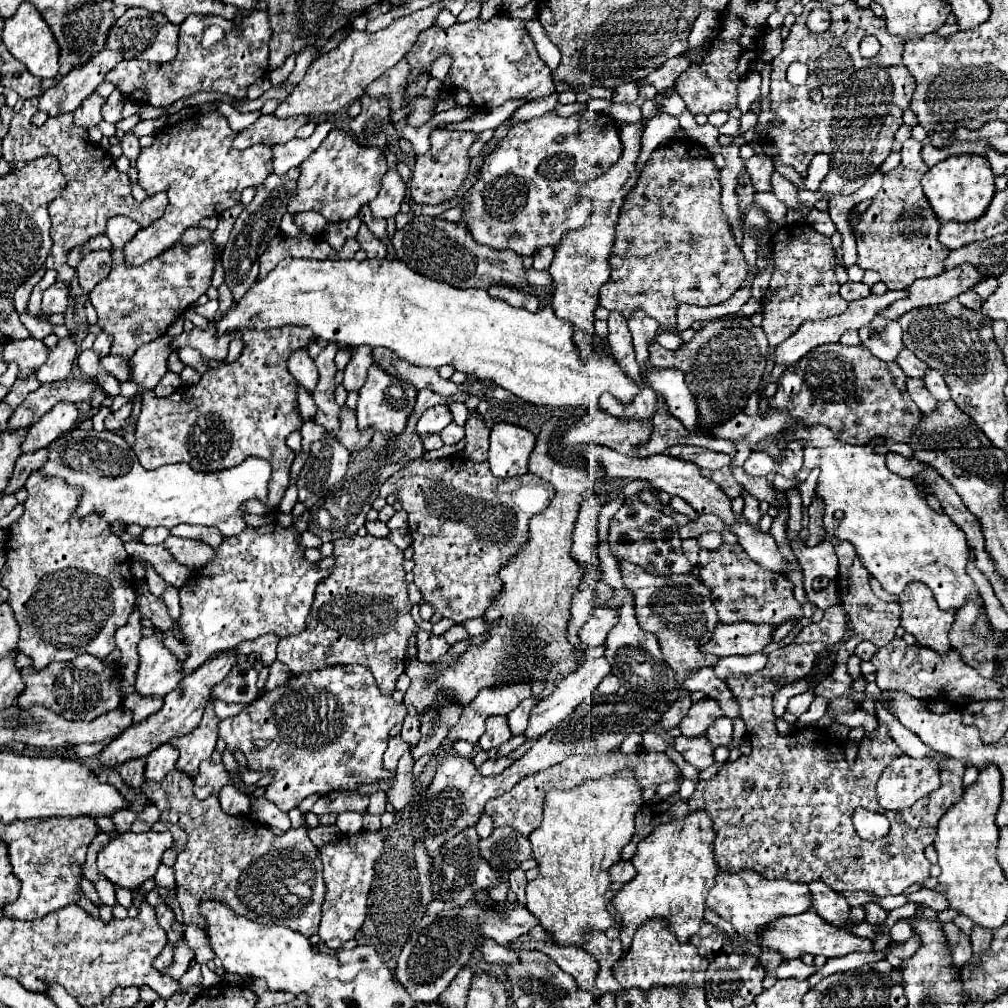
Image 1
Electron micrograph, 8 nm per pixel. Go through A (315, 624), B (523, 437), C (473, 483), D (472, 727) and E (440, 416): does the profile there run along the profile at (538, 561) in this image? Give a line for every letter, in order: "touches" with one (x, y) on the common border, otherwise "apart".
A: touches (424, 662)
B: touches (531, 454)
C: touches (527, 538)
D: touches (495, 686)
E: apart

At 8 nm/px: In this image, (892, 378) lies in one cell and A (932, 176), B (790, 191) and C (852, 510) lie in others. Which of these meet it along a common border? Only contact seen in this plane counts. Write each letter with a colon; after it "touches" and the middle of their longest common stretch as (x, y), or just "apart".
A: apart
B: apart
C: touches (819, 424)

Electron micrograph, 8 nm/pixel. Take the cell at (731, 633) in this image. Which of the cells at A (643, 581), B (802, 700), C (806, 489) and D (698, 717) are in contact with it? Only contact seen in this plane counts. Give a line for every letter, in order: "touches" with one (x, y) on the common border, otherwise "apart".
A: touches (707, 643)
B: apart
C: apart
D: apart

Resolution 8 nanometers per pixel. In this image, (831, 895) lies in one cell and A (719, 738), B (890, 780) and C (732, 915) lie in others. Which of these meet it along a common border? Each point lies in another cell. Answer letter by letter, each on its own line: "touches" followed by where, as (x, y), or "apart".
A: apart
B: apart
C: touches (811, 895)

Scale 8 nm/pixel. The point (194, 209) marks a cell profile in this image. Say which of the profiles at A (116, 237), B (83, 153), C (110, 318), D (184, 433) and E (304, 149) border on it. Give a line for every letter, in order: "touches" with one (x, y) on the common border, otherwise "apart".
A: touches (131, 238)
B: touches (156, 219)
C: touches (148, 259)
D: apart
E: touches (273, 158)

